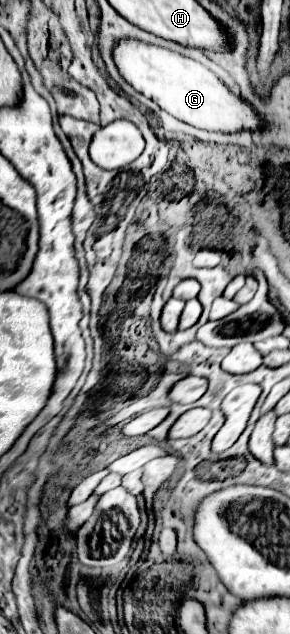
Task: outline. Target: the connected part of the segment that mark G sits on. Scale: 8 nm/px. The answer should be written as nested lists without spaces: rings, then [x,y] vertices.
[[[121,39],[115,45],[113,55],[127,83],[131,83],[141,95],[149,97],[161,109],[165,109],[169,115],[183,123],[189,123],[203,131],[227,135],[241,131],[259,133],[267,127],[267,121],[251,103],[247,103],[239,93],[231,91],[229,85],[221,81],[213,71],[189,57],[135,39]]]

